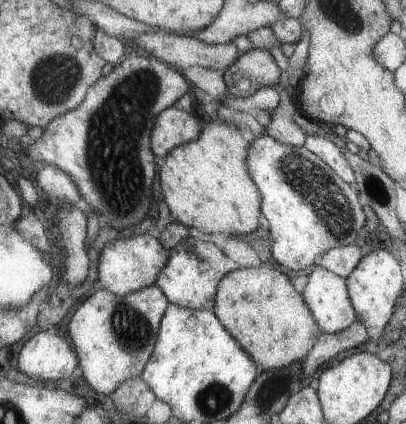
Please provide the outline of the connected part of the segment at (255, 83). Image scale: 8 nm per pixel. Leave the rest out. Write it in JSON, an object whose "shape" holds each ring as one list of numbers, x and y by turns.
{"shape":[[256,48,240,53,223,76,226,93,244,99,260,87,273,87,278,78,280,70,268,50]]}

